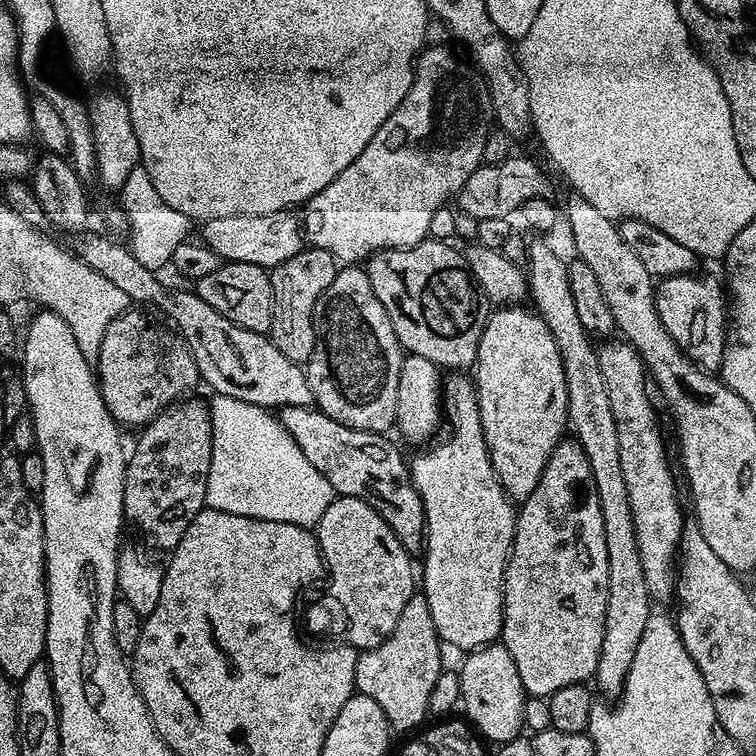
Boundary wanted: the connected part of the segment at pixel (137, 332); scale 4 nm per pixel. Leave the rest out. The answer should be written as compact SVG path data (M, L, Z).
M129 310L123 312L102 338L100 356L94 361L100 393L117 425L149 424L158 413L177 403L195 384L201 383L200 371L183 336L171 327L163 328L148 316Z

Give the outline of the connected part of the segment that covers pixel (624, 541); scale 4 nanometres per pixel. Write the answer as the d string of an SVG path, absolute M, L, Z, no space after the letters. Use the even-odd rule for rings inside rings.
M532 238L527 241L528 289L530 300L536 303L535 311L544 319L550 334L554 334L556 339L558 352L562 358L562 370L566 374L570 432L590 462L592 477L596 482L602 506L610 574L606 626L602 634L602 650L598 654L594 684L597 689L600 687L606 695L612 696L608 698L616 698L624 691L624 683L630 674L630 662L634 662L638 642L642 642L642 634L646 631L646 622L654 614L652 608L654 600L648 591L646 574L642 570L632 507L630 498L626 494L626 478L622 478L614 410L610 410L610 394L606 394L606 382L602 382L600 354L593 337L578 318L578 310L574 306L574 294L570 294L570 278L565 257L560 257L544 240L547 239Z

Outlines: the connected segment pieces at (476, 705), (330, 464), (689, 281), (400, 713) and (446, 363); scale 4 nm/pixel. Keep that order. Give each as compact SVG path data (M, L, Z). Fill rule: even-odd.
M493 642L467 653L460 673L460 699L462 708L468 711L467 719L485 741L493 740L496 746L509 744L517 739L524 728L524 700L526 693L522 678L518 678L518 666L503 643Z
M286 406L279 409L278 419L298 442L302 454L330 482L333 493L365 500L394 530L409 554L421 551L426 540L424 503L420 491L412 485L409 461L387 440L387 435L342 426L315 406Z
M699 274L670 276L656 284L656 309L662 326L693 362L705 370L719 369L726 343L726 292Z
M413 594L406 606L402 606L402 614L398 614L398 622L390 635L376 648L361 651L357 655L355 691L366 698L374 698L374 702L382 706L382 714L386 714L389 729L393 733L408 732L416 727L419 729L425 723L423 720L429 719L430 690L434 690L434 682L438 682L438 674L445 667L440 648L442 641L436 632L434 618L430 618L430 606L424 595Z
M426 238L409 248L385 248L368 257L366 271L405 353L430 358L444 370L468 370L476 362L490 301L476 285L463 255L452 246Z

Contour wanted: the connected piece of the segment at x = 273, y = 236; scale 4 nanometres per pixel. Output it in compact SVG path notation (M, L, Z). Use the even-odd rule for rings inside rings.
M291 211L271 212L270 214L234 214L222 218L210 218L203 221L204 236L202 242L214 254L220 256L221 261L234 264L253 264L265 270L277 268L286 258L294 258L306 246L306 237L302 231L302 224L299 219L292 217Z

